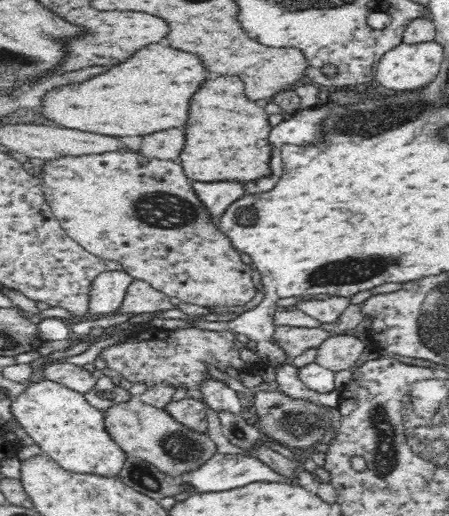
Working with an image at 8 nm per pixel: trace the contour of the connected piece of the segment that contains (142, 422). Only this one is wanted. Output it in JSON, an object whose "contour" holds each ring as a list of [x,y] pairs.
{"contour":[[[131,397],[123,402],[111,403],[107,409],[101,410],[101,414],[103,427],[124,453],[151,461],[176,478],[183,471],[203,465],[216,453],[215,442],[207,435],[187,430],[164,409],[143,403],[139,398]]]}

